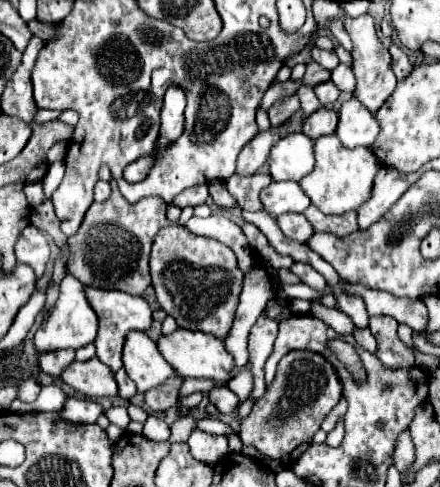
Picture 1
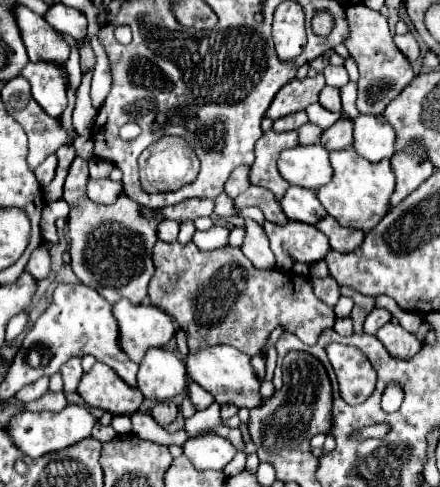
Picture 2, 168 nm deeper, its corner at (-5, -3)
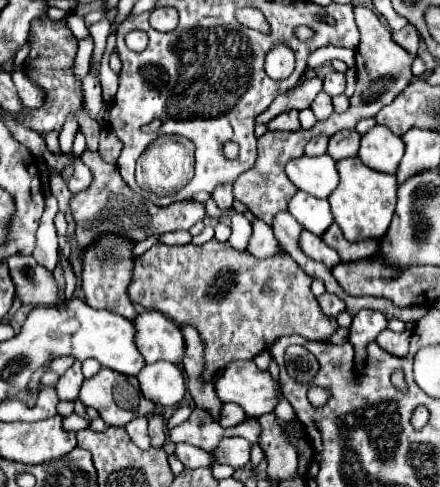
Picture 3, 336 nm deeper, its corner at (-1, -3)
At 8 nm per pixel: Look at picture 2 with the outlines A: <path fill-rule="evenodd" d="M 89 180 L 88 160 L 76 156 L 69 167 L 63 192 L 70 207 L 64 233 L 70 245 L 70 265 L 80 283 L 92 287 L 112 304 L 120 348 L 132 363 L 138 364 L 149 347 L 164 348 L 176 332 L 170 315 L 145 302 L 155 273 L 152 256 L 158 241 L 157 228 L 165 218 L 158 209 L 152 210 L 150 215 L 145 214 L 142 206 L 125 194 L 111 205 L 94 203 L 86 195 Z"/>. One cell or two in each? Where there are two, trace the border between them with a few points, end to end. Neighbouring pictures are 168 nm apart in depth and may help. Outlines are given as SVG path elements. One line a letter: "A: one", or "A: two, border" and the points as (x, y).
A: two, border (145, 302), (134, 303), (123, 297), (112, 304)

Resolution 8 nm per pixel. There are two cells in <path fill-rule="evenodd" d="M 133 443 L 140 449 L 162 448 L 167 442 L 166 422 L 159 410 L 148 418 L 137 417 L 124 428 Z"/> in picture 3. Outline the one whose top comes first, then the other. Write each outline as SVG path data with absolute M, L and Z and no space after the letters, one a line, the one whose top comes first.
M159 410L148 416L148 435L151 439L152 448L162 448L167 442L166 422Z
M137 417L131 420L124 428L133 443L140 449L152 448L151 439L148 435L148 418Z

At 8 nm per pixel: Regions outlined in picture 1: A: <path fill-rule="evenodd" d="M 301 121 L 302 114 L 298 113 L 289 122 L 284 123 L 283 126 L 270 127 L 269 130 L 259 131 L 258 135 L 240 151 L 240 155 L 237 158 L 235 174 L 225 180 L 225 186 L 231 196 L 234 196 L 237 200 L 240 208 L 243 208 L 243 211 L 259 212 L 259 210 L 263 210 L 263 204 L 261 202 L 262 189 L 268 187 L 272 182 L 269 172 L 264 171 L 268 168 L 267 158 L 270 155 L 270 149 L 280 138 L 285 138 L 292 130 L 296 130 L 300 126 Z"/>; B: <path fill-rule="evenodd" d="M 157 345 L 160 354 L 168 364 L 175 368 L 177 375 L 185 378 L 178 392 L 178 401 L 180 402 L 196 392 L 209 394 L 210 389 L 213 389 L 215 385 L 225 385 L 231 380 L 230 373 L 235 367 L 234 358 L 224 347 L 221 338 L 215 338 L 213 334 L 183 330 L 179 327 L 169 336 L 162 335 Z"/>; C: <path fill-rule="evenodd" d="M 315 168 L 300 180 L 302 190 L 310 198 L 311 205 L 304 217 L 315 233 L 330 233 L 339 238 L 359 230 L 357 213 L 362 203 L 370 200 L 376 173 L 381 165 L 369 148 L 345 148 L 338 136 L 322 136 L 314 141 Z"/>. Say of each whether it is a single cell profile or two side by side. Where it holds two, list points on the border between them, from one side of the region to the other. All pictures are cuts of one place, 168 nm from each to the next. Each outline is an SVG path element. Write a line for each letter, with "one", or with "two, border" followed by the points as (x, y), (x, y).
A: two, border (264, 171), (245, 176), (235, 174)
B: two, border (185, 379), (187, 377), (207, 378), (214, 385)
C: two, border (311, 205), (315, 205), (327, 214), (340, 214), (350, 210), (355, 212)

